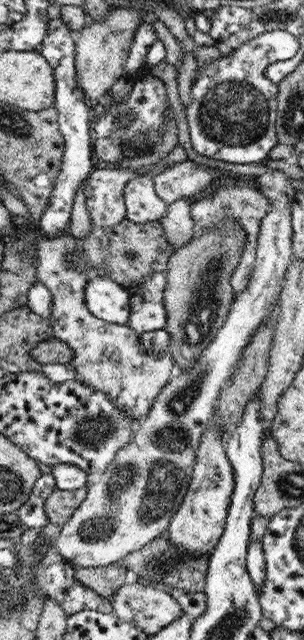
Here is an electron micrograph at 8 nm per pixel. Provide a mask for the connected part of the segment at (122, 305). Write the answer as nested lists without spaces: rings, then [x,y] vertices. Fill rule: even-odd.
[[[92,277],[86,285],[87,307],[106,323],[124,325],[130,315],[129,295],[114,280]]]

